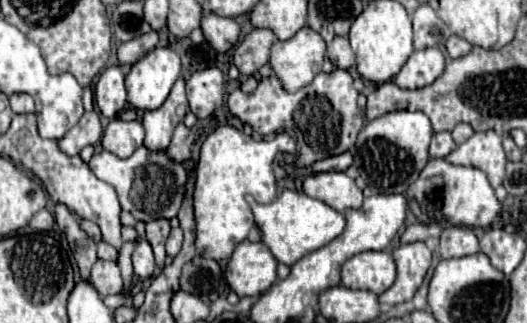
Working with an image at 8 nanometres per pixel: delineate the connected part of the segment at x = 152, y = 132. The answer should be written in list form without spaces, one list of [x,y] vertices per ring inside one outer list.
[[[180,78],[174,84],[168,100],[158,110],[150,110],[144,114],[144,118],[142,118],[142,124],[146,130],[144,146],[152,152],[156,152],[156,150],[166,152],[172,132],[174,132],[176,124],[180,124],[184,120],[186,112],[188,112],[188,100],[184,94],[184,78]]]

